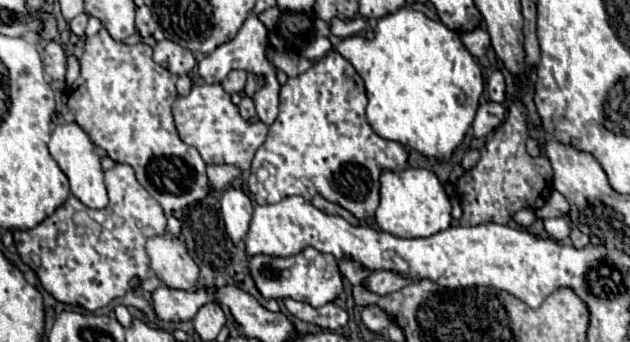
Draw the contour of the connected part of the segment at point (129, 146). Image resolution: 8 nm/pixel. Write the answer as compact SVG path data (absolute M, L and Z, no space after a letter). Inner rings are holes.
M99 30L95 36L85 38L85 52L79 60L81 76L73 84L73 94L67 100L67 122L77 122L95 144L99 144L109 158L115 162L125 162L133 166L137 180L145 190L163 206L167 214L191 204L199 202L209 192L209 180L205 174L205 162L193 146L187 146L179 140L171 104L177 98L177 74L159 66L151 58L151 48L147 44L127 46L115 42L107 30Z

